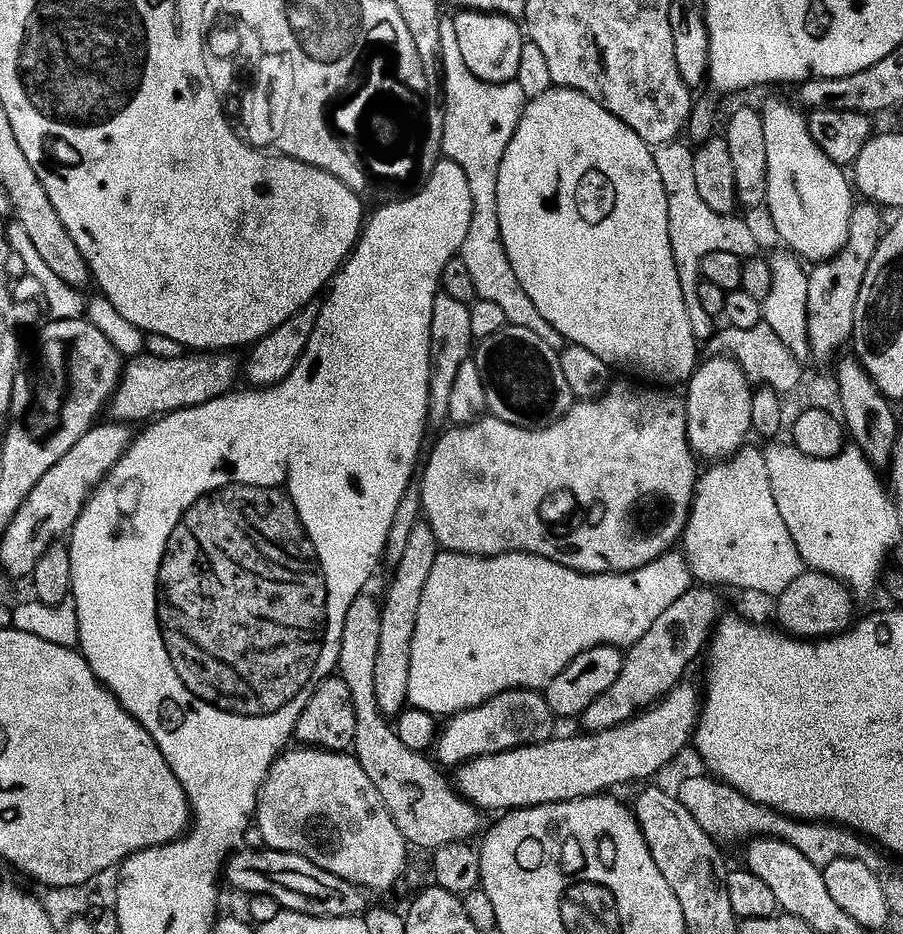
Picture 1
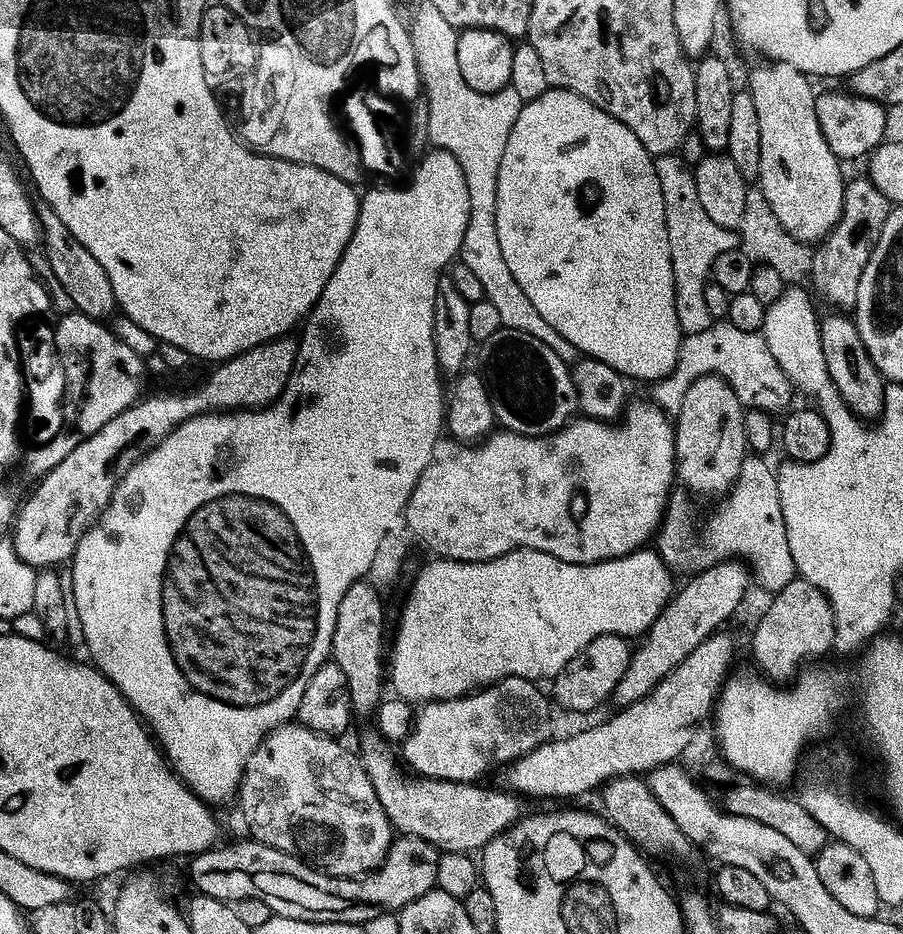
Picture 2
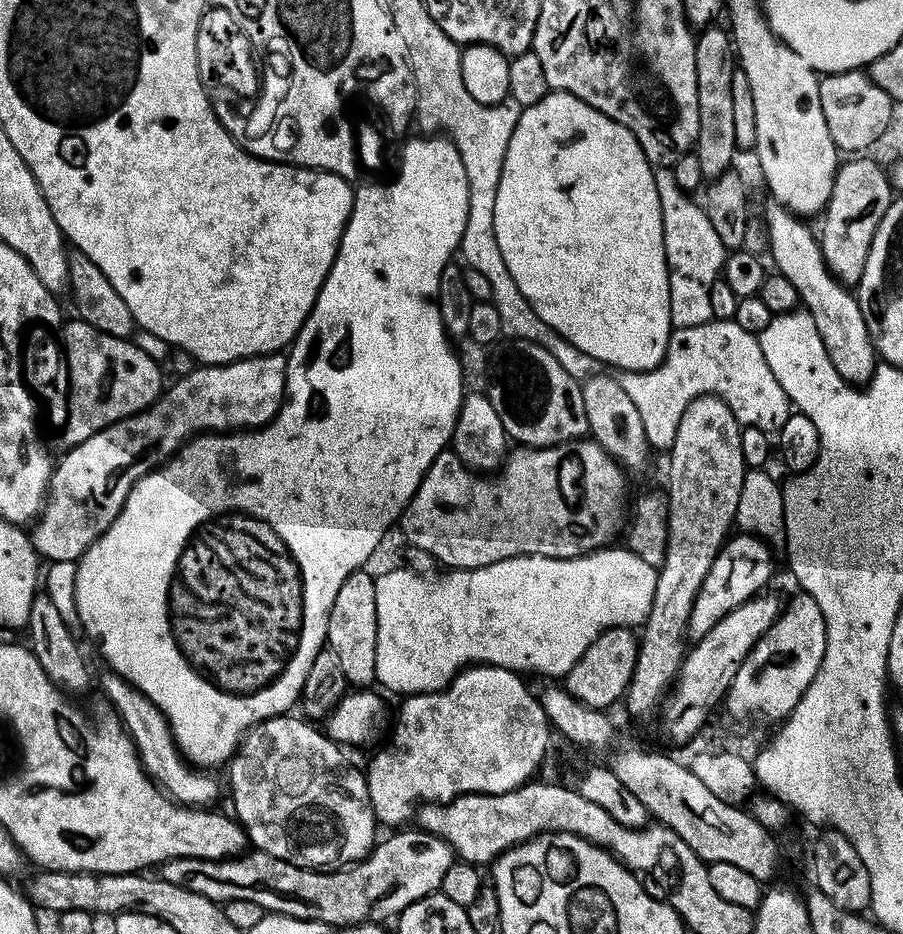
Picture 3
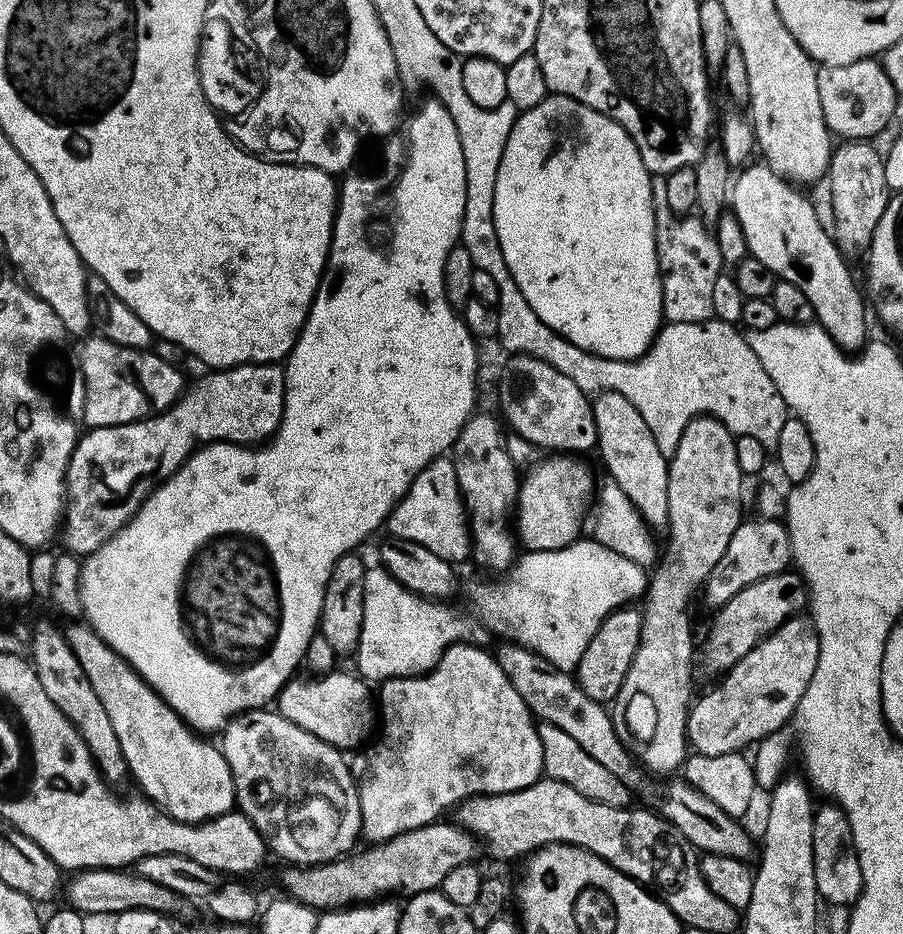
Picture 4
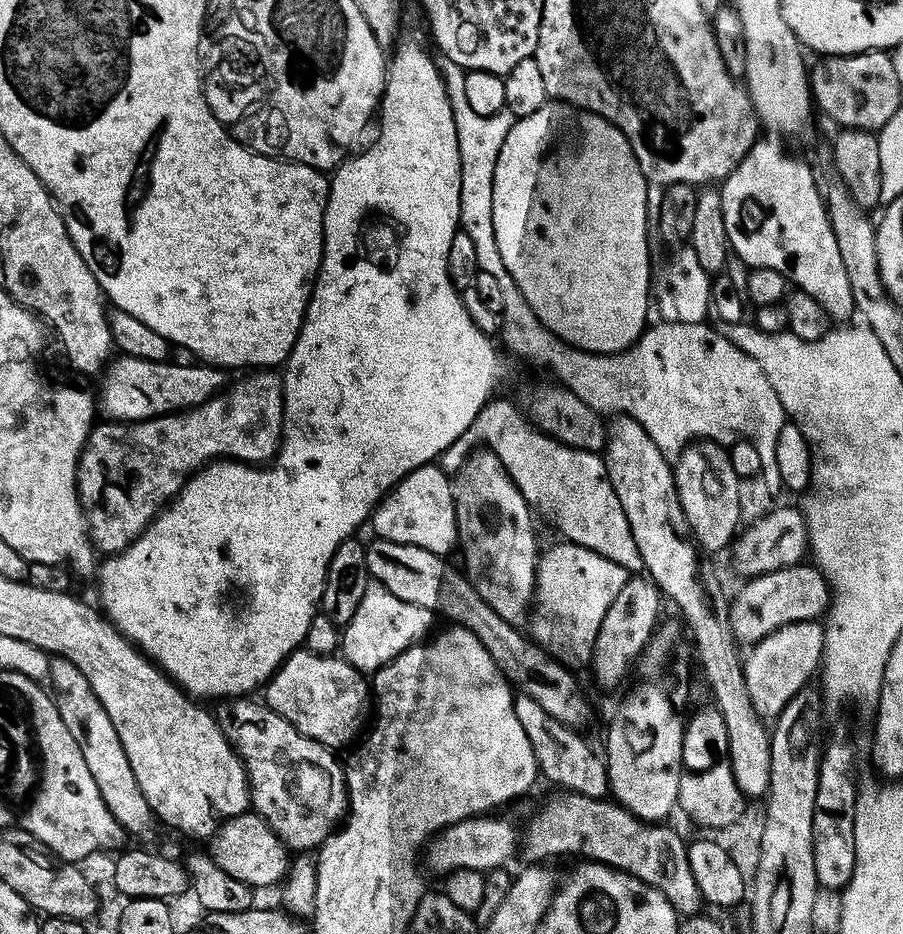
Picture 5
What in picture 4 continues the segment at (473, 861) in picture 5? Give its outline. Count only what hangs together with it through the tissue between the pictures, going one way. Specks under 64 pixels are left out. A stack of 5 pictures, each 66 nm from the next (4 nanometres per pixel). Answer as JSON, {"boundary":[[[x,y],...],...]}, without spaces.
{"boundary":[[[444,823],[427,824],[421,828],[403,832],[390,840],[373,843],[365,852],[357,851],[347,858],[332,860],[328,864],[285,867],[285,872],[280,876],[285,890],[288,891],[285,893],[291,899],[298,900],[313,910],[339,910],[355,905],[357,902],[376,902],[381,898],[391,897],[393,895],[391,892],[413,894],[439,889],[442,878],[446,878],[450,870],[455,870],[463,864],[473,863],[477,859],[475,856],[476,848],[478,849],[478,841],[471,832],[465,832],[455,823]]]}

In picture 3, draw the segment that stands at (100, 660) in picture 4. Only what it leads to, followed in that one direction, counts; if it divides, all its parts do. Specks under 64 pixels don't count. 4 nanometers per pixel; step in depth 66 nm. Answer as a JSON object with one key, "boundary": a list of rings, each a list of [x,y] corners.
{"boundary":[[[108,674],[104,680],[104,692],[108,695],[111,707],[117,716],[120,717],[124,727],[132,735],[133,742],[136,743],[136,752],[140,756],[142,766],[149,776],[176,801],[177,804],[189,806],[208,806],[216,796],[216,780],[207,771],[195,766],[190,767],[187,760],[180,755],[180,749],[176,746],[176,740],[172,736],[172,728],[168,720],[146,698],[146,694],[133,686],[130,681],[124,680],[121,676]]]}

